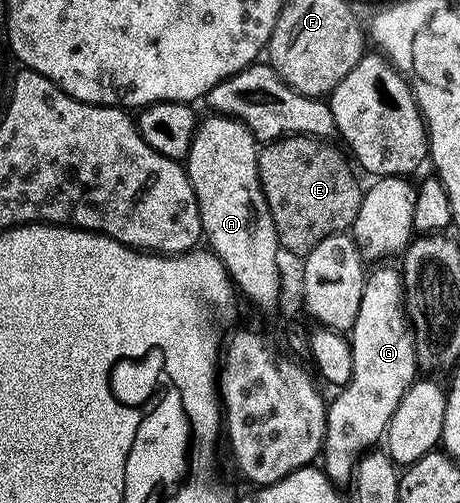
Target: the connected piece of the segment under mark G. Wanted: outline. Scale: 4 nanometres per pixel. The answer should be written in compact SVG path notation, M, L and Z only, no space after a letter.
M387 263L366 274L361 295L361 307L357 311L357 319L349 330L351 354L353 355L353 371L347 384L338 390L335 398L330 398L327 406L327 434L323 440L321 468L329 480L337 487L350 482L355 476L355 464L360 457L372 447L380 444L386 434L387 424L393 419L393 411L397 411L397 403L405 395L405 391L417 379L415 364L415 334L405 316L403 307L403 279L398 268L390 269Z

